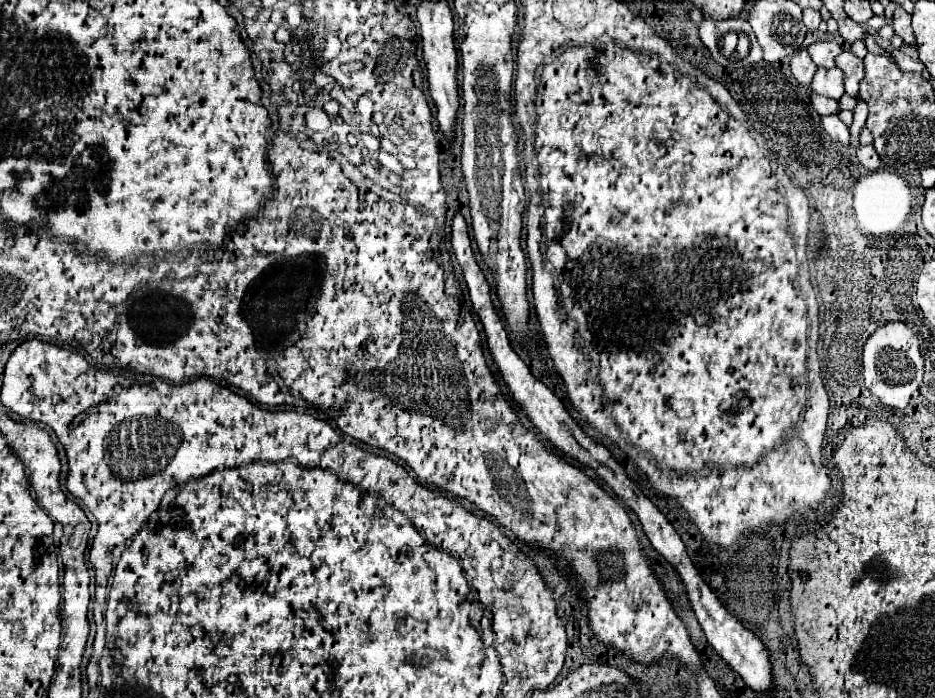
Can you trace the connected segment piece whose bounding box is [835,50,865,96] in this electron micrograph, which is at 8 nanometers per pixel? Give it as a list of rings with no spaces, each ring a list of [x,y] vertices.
[[[847,50],[835,58],[835,64],[845,72],[845,92],[851,96],[857,96],[859,94],[859,82],[863,80],[863,74],[865,74],[863,60],[857,58],[851,50]]]

